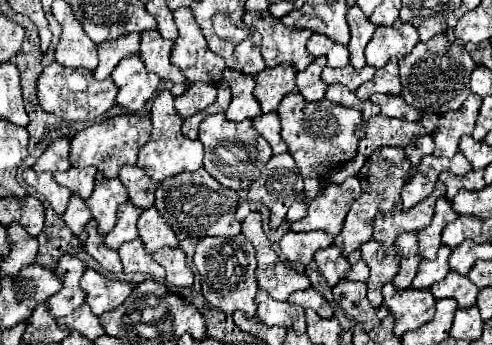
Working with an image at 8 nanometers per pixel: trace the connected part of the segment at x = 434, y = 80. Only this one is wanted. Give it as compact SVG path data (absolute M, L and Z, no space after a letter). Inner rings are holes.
M446 35L434 37L432 41L418 43L412 53L398 61L402 79L402 97L408 105L424 111L442 115L446 111L456 111L470 95L470 73L476 67L472 57L462 45L450 43Z

